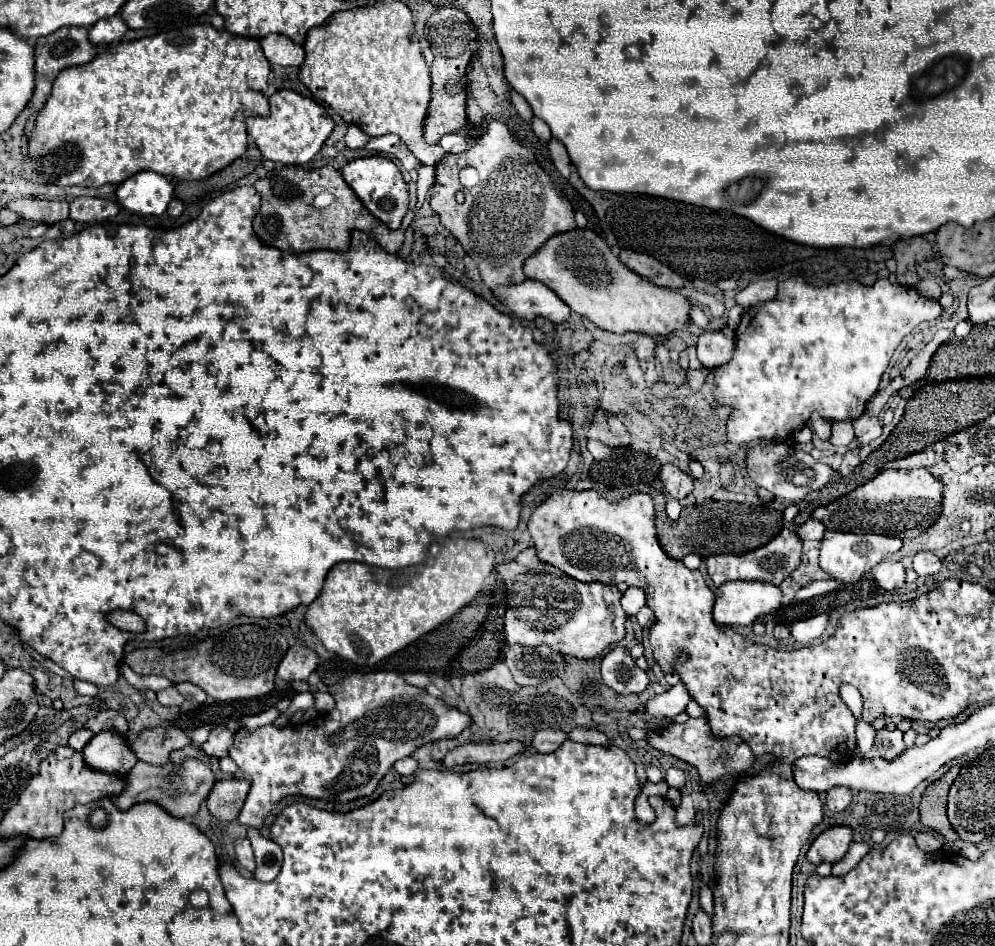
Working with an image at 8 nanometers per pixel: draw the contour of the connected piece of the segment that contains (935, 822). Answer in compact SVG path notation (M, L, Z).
M959 765L951 767L941 779L937 779L935 783L931 783L923 797L921 797L921 805L919 805L919 811L921 811L921 823L937 833L941 833L945 839L949 841L955 841L959 835L953 831L949 819L947 819L947 793L949 793L949 787L951 783L955 781L959 773Z

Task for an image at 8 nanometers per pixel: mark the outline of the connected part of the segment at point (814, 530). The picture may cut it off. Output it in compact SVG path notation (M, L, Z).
M809 519L801 527L797 527L797 535L803 541L821 541L825 533L825 525L819 519Z

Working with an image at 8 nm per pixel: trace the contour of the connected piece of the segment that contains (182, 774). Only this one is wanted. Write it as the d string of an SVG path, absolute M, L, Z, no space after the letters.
M185 759L183 765L175 765L169 761L165 767L153 767L139 761L137 767L133 767L133 771L127 773L125 789L119 797L113 797L113 803L119 809L129 809L135 803L153 801L153 803L159 803L163 809L167 809L171 815L189 819L197 813L201 801L209 795L213 785L215 785L213 771L197 759Z

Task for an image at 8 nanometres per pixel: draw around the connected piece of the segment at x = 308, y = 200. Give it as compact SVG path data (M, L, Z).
M283 167L275 169L269 177L259 179L255 189L261 193L263 203L253 221L257 237L287 253L307 253L307 251L347 251L351 245L351 233L363 231L373 237L387 253L397 255L403 245L405 229L411 221L405 221L397 231L389 229L369 209L359 201L353 189L345 183L343 175L333 167L321 169L301 169Z

